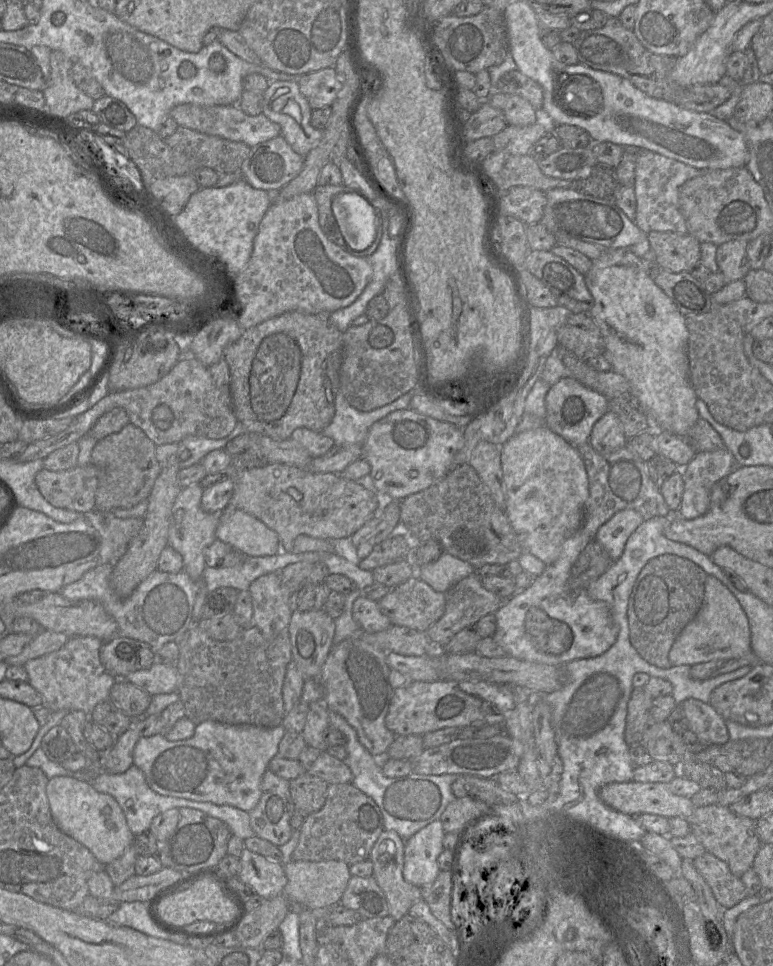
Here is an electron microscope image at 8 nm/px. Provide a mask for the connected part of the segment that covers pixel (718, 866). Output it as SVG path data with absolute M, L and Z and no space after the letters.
M706 851L692 862L721 909L731 908L747 897L741 878L736 877L722 860Z

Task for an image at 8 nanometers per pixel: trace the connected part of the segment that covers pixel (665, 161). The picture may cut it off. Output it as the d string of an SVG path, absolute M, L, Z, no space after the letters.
M640 149L634 154L636 167L633 188L637 203L634 223L644 234L652 231L687 234L679 203L679 189L686 181L701 175L702 171L646 149Z

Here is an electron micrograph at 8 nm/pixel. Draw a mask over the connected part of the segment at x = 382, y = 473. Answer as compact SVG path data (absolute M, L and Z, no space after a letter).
M411 408L402 409L394 411L388 414L386 417L382 418L381 420L375 422L369 429L366 439L362 445L362 458L364 458L369 465L371 466L370 474L368 475L367 479L360 480L360 482L365 482L371 488L374 488L376 491L386 493L391 496L395 501L401 501L404 498L419 493L433 484L441 480L446 474L452 469L453 467L453 458L455 454L462 448L463 446L463 429L456 427L455 425L439 421L432 417L420 414Z

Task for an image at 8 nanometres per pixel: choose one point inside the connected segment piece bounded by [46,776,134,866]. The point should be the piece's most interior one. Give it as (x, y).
(94, 819)

